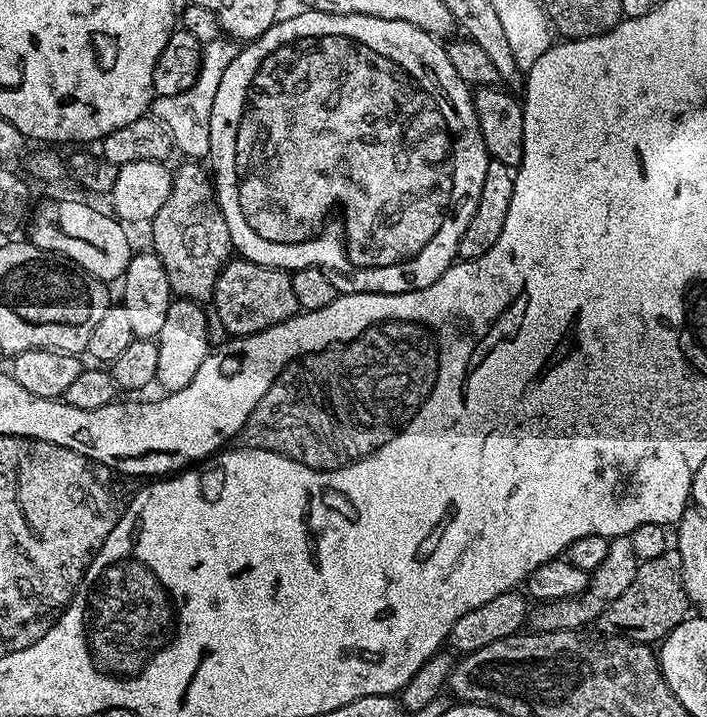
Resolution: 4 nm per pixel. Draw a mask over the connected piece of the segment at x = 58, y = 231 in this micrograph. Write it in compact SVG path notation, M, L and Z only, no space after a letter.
M46 200L36 210L33 209L29 217L28 233L26 238L28 242L39 249L53 252L56 255L67 257L74 261L80 268L86 270L90 275L99 278L105 282L121 279L126 270L126 266L132 260L134 247L132 248L130 240L125 231L125 225L110 215L78 200Z

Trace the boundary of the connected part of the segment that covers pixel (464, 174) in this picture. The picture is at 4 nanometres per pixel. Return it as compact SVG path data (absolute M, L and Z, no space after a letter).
M300 10L297 16L284 19L277 19L266 34L245 43L237 51L234 62L230 62L230 66L226 66L226 74L222 74L218 94L214 94L208 156L212 160L210 168L214 173L216 201L226 218L233 249L243 259L267 268L322 270L340 294L402 294L422 290L438 282L438 278L442 278L457 259L458 242L462 242L462 233L466 226L470 226L470 218L474 218L490 159L482 142L470 85L458 78L458 70L454 70L450 62L447 47L437 37L418 30L418 26L410 22L369 16L339 16L333 12L311 10Z

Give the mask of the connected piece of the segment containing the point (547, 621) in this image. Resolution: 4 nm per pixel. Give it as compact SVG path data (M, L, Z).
M613 536L608 545L606 562L598 566L598 570L590 573L590 583L587 590L581 596L571 596L568 600L550 600L540 602L531 609L530 624L538 632L566 632L580 630L585 626L596 622L614 598L621 596L634 582L634 574L638 570L641 560L635 556L634 547L631 546L631 538L627 536Z

